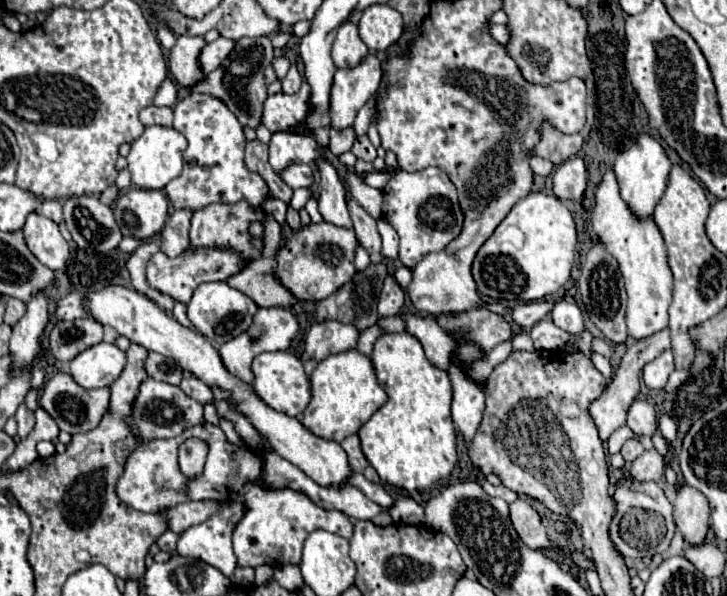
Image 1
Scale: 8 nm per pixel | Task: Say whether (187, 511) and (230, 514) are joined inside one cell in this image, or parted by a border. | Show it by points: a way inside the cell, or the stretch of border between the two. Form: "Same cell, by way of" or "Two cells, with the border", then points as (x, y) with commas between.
Two cells, with the border (179, 535), (192, 526), (198, 526), (198, 524), (206, 522), (208, 518), (211, 518), (221, 510), (221, 505)

